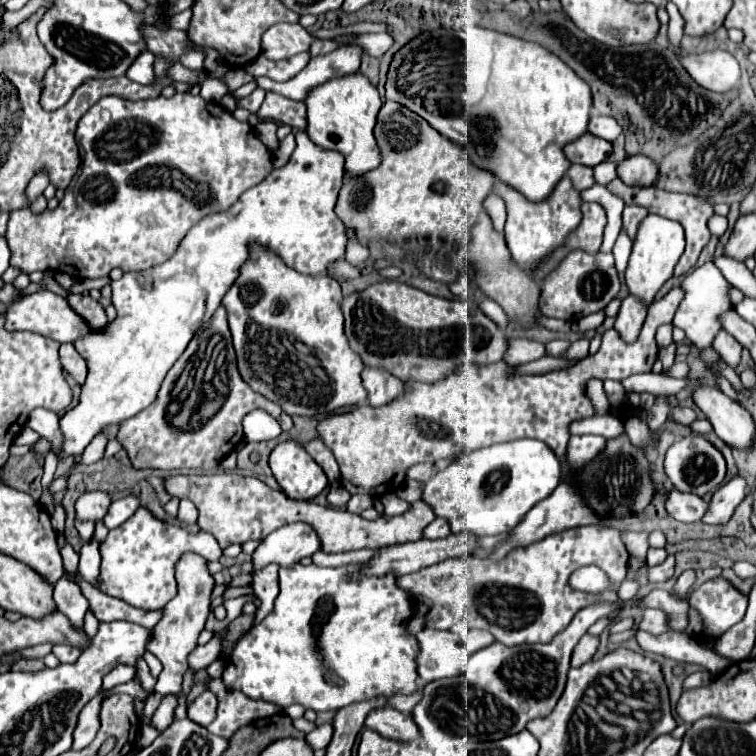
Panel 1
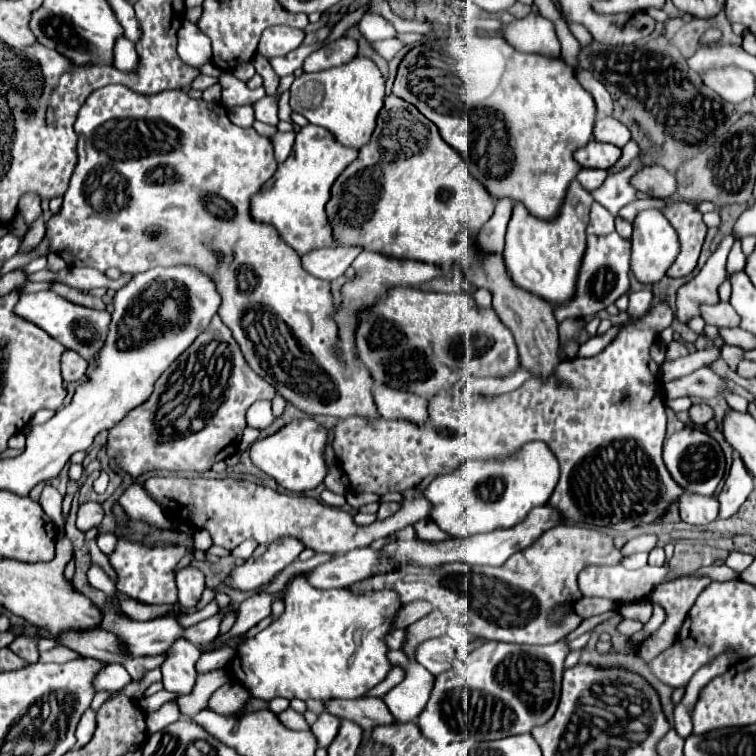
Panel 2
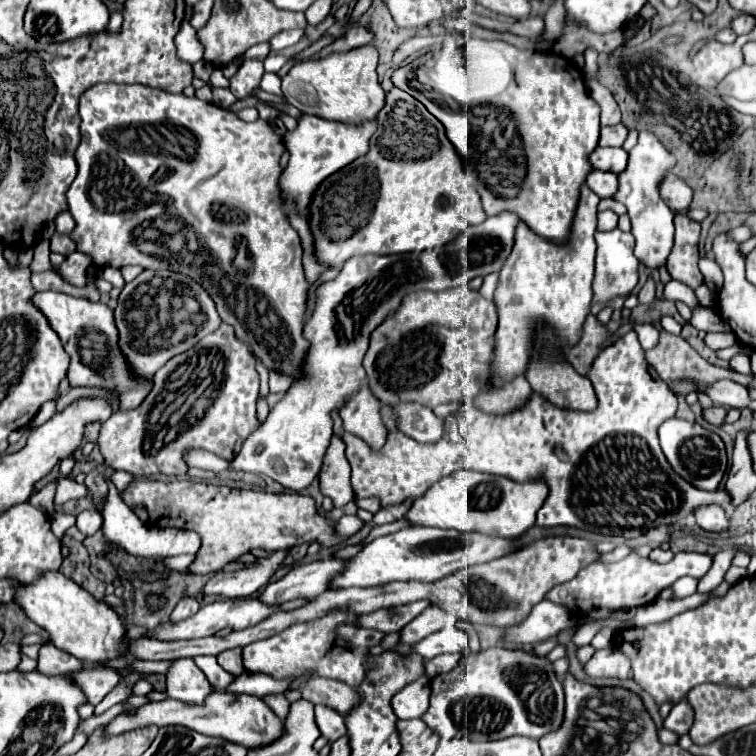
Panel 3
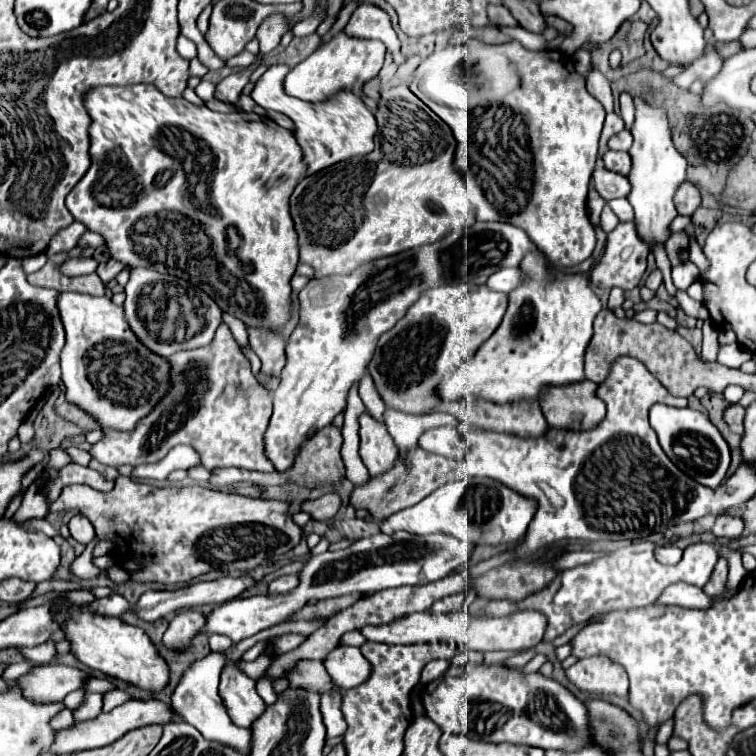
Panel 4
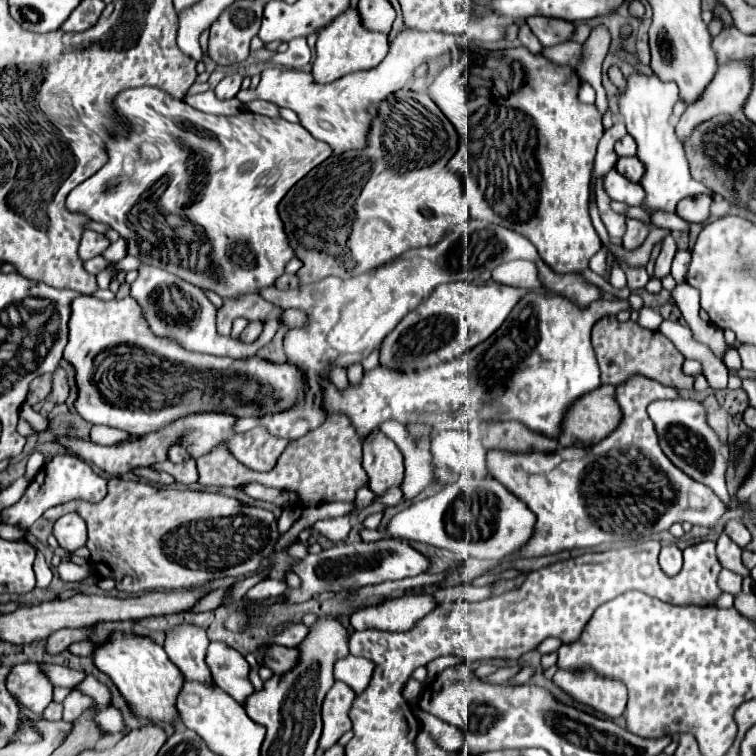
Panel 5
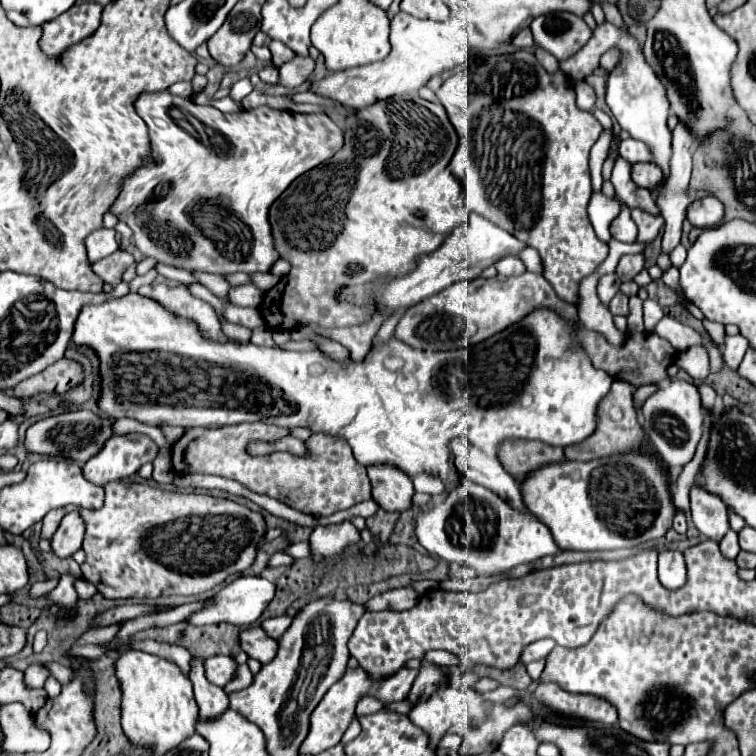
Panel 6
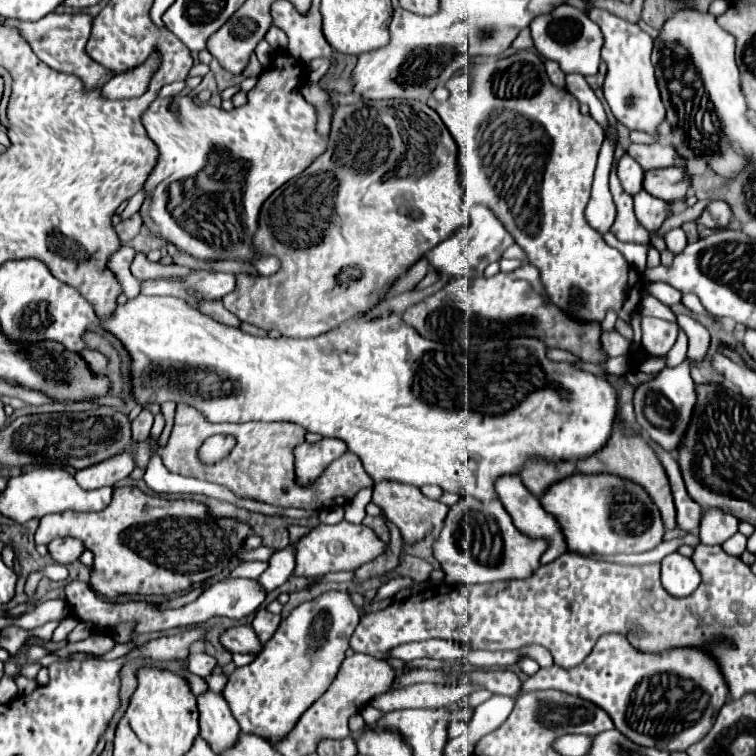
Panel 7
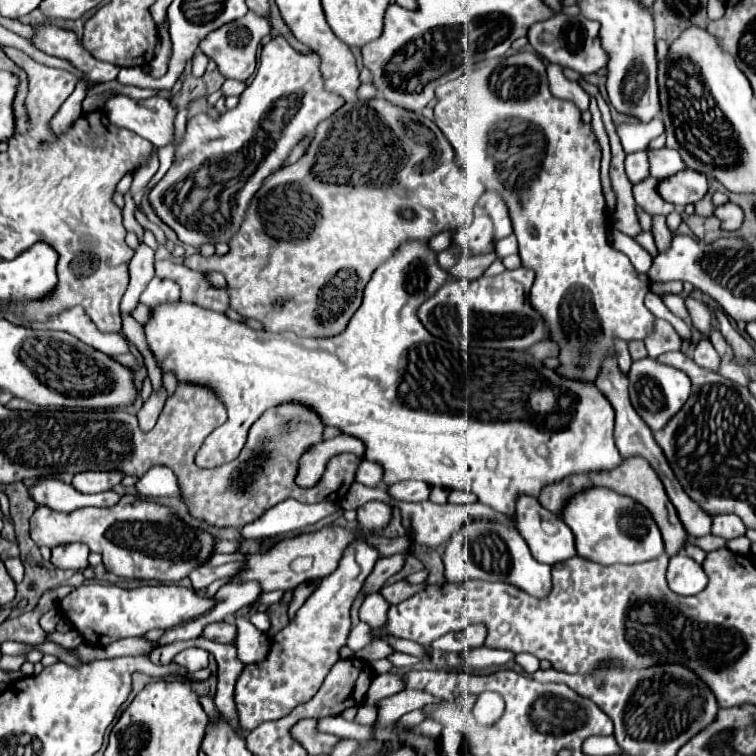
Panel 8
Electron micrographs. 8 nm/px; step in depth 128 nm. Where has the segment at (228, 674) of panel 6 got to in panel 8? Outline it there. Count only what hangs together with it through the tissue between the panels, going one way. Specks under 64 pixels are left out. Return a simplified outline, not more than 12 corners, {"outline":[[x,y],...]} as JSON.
{"outline":[[202,648],[182,650],[174,658],[188,672],[208,666],[208,652]]}

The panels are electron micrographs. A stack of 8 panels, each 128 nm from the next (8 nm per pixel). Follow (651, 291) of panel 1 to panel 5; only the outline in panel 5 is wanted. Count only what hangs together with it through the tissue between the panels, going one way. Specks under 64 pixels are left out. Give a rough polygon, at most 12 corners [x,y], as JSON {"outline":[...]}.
{"outline":[[634,74],[618,104],[650,210],[708,192],[670,124],[678,86]]}

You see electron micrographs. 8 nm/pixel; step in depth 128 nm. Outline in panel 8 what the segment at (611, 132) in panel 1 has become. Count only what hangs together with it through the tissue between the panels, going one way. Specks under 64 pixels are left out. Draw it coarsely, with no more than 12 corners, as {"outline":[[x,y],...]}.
{"outline":[[670,148],[652,150],[650,176],[668,178],[686,168],[680,154]]}

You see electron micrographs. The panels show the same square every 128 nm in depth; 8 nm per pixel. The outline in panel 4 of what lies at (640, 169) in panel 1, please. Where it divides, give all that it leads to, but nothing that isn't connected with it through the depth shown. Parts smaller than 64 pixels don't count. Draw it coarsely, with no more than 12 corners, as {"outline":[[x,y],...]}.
{"outline":[[682,182],[674,194],[678,214],[692,216],[700,206],[700,192]]}

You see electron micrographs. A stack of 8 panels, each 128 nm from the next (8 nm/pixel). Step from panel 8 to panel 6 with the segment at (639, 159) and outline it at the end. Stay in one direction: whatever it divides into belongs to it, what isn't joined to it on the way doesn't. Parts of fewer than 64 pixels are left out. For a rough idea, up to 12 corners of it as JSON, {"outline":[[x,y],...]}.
{"outline":[[618,158],[610,178],[628,208],[658,214],[654,194],[630,178],[630,162]]}

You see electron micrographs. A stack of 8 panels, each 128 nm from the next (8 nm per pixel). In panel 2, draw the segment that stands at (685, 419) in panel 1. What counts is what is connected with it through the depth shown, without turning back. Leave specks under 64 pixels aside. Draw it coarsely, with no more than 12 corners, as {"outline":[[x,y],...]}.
{"outline":[[696,404],[688,410],[694,424],[706,424],[712,418],[712,408]]}

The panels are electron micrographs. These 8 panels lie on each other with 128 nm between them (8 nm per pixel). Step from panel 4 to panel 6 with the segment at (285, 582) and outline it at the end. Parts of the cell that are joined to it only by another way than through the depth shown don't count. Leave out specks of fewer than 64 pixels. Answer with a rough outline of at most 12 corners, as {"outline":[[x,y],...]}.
{"outline":[[262,576],[226,584],[190,624],[254,624],[276,592]]}

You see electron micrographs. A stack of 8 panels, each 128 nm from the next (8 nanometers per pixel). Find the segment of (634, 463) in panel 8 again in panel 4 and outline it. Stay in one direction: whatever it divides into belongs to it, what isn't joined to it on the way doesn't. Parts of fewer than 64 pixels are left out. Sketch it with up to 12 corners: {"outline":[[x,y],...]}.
{"outline":[[596,382],[550,386],[542,414],[554,428],[590,430],[606,416]]}

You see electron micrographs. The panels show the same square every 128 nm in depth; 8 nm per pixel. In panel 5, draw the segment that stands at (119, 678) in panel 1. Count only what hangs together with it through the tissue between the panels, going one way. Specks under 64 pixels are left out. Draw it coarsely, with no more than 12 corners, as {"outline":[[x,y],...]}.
{"outline":[[16,664],[6,688],[36,714],[52,702],[42,664]]}

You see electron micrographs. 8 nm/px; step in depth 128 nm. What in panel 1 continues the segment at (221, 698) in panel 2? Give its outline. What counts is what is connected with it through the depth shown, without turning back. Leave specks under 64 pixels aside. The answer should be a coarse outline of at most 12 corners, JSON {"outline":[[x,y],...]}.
{"outline":[[204,690],[186,716],[200,726],[216,718],[216,698]]}

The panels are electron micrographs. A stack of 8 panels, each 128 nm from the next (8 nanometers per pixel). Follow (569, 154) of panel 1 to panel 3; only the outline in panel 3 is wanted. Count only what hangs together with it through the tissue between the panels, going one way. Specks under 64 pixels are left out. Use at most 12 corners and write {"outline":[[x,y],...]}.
{"outline":[[596,148],[590,166],[622,172],[628,164],[624,148]]}

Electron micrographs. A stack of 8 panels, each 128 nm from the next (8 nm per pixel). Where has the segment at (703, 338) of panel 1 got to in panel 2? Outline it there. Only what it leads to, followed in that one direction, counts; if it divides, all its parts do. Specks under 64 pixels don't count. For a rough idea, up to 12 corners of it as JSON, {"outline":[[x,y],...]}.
{"outline":[[726,236],[700,272],[678,288],[676,318],[688,324],[702,304],[718,304]]}

